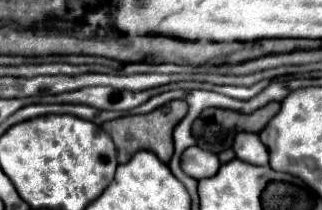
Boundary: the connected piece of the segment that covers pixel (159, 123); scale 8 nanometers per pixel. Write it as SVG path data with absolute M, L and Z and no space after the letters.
M173 100L149 114L143 116L123 116L111 122L101 124L101 128L113 138L115 146L117 146L117 162L125 164L131 160L131 156L139 150L149 150L153 152L161 162L169 162L173 156L173 128L175 124L187 114L187 104L183 100Z

